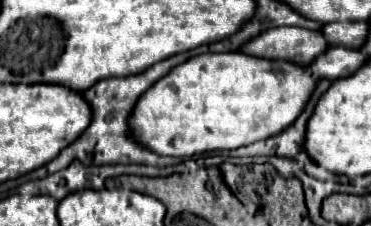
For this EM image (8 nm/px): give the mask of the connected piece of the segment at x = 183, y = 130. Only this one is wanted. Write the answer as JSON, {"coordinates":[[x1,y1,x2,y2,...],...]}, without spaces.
{"coordinates":[[241,52,201,54,175,66,151,86,137,102,129,126,137,142,161,156,195,156,209,150,233,150,289,128,303,112,315,86,317,78,309,72,309,66,285,64,285,60,257,60,257,56,241,56]]}

